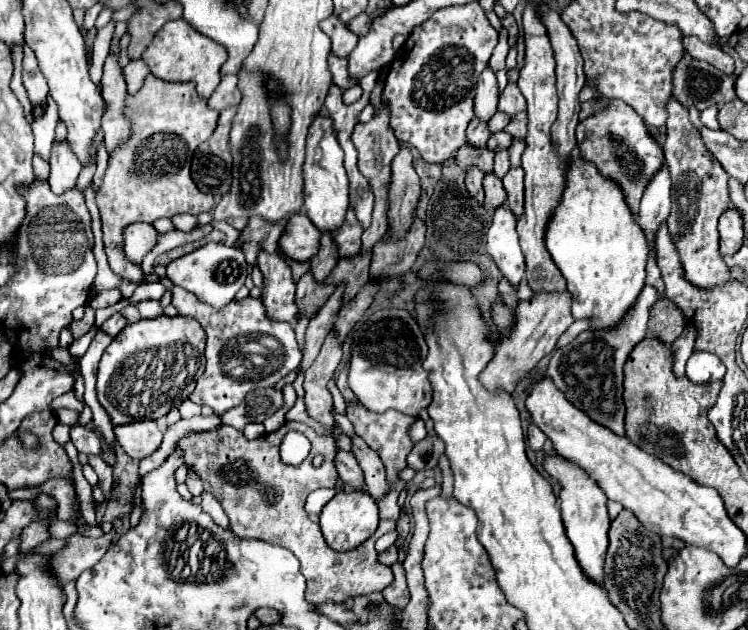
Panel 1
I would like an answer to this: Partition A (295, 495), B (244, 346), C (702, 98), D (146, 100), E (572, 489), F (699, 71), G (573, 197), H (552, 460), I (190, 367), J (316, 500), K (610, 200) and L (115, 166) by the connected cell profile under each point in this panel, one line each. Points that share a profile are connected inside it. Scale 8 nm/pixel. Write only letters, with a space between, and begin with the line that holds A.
A
B
C F
D L
E H
G K
I
J

